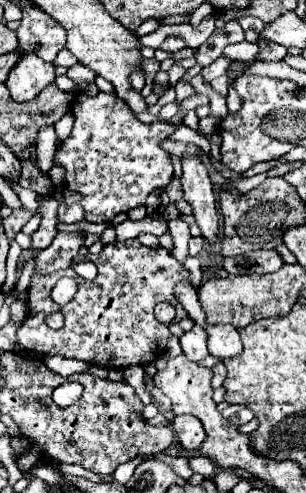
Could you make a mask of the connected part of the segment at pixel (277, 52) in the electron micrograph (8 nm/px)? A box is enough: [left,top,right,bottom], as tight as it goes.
[259,40,287,60]

